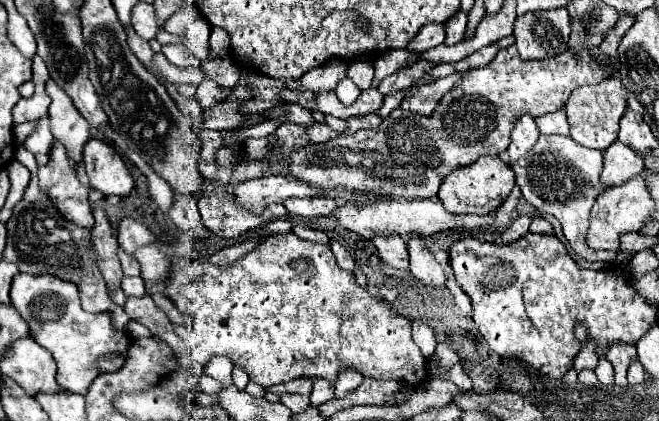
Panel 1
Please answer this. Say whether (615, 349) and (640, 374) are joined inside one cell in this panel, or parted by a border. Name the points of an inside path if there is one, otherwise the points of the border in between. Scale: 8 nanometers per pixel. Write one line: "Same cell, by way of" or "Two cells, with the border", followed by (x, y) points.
Two cells, with the border (629, 386), (627, 380), (627, 370), (630, 366), (630, 363), (637, 356)

